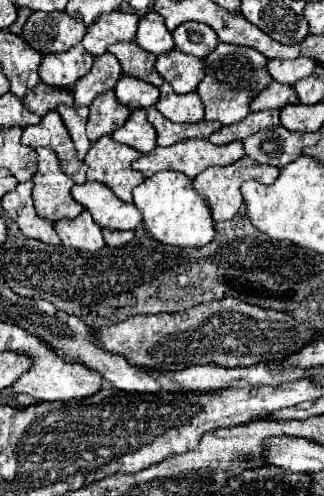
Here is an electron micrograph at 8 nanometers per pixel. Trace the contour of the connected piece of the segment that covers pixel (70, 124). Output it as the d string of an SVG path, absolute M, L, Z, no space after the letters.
M58 106L56 108L58 114L62 116L64 120L64 126L68 128L70 132L70 138L74 142L74 148L76 148L76 158L78 160L84 160L84 156L88 154L90 150L90 140L86 138L86 122L88 122L88 108L82 106Z

